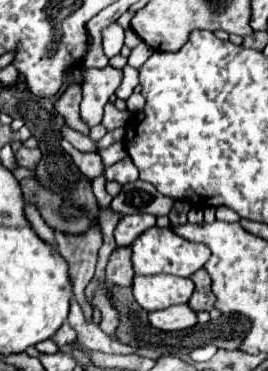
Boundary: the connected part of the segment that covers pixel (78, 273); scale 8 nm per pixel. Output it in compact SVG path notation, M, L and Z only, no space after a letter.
M92 226L90 232L78 234L78 236L56 232L56 240L58 240L60 254L64 254L64 260L68 262L74 298L80 302L82 312L84 312L86 320L89 321L93 311L92 306L86 300L84 290L94 276L98 250L102 246L102 230L100 230L100 226L96 226L96 228Z

